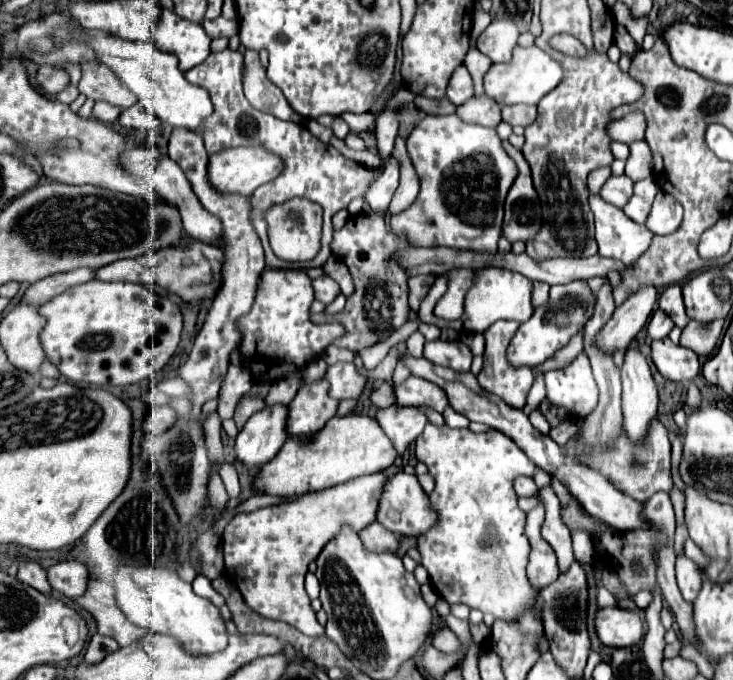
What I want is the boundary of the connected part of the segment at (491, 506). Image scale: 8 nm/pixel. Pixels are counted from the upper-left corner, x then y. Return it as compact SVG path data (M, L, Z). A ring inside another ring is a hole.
M427 424L423 434L415 440L415 446L417 446L417 460L423 460L431 472L431 476L435 478L435 490L431 492L431 506L437 510L439 514L439 524L435 528L429 530L429 534L423 534L419 536L417 540L417 548L421 552L421 564L427 568L429 576L431 576L431 582L433 586L437 588L437 592L441 594L441 598L445 598L449 604L453 602L461 602L461 604L467 604L469 608L477 608L481 612L491 612L495 618L503 618L503 620L511 620L511 618L517 618L521 614L521 610L525 610L527 606L533 606L537 602L537 596L539 592L533 592L533 588L529 586L527 582L527 576L525 576L525 564L527 564L527 556L529 556L529 540L527 540L527 534L525 534L525 518L527 514L519 510L517 506L517 496L515 496L515 490L513 490L513 480L515 476L519 474L525 474L525 476L533 476L535 474L535 464L521 452L521 448L511 440L507 438L505 434L497 432L497 430L489 430L489 432L481 432L481 434L475 434L467 428L463 430L453 430L449 426L433 426L433 424Z

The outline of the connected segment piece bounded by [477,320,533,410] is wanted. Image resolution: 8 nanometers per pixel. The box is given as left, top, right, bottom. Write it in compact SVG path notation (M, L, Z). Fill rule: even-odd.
M501 320L501 322L495 322L489 330L483 332L487 346L485 346L485 356L483 356L483 370L479 372L477 380L479 380L479 386L483 390L487 390L489 394L499 396L507 406L523 410L525 404L527 404L527 394L529 394L531 384L533 384L533 370L529 366L517 368L505 356L507 346L509 346L513 334L517 332L517 328L519 328L519 322L513 322L513 320L505 322L505 320Z

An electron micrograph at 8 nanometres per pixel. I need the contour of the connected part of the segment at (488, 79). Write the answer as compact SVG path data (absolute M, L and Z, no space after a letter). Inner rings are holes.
M515 46L513 58L503 64L493 64L485 74L485 94L497 104L539 104L539 100L559 86L563 66L539 46Z

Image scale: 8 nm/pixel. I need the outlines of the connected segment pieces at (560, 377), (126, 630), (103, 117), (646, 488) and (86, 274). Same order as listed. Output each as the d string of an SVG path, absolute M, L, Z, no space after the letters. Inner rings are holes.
M581 352L565 370L545 372L545 384L547 400L557 408L565 408L567 418L571 420L583 420L597 406L599 390L585 352Z
M89 578L89 586L87 586L85 594L81 598L75 598L75 604L79 608L87 610L95 618L99 634L115 638L121 646L129 646L133 640L147 634L145 628L141 628L141 626L129 622L129 618L125 618L125 614L115 604L111 584L99 580L99 578Z
M95 102L93 106L93 118L99 120L99 122L107 122L107 124L113 124L117 118L119 118L121 110L109 102Z
M653 420L647 440L643 446L635 446L633 442L627 440L625 434L621 434L619 442L615 448L611 450L595 450L587 454L585 460L587 466L591 466L593 470L601 472L603 476L607 476L617 490L621 490L623 494L633 496L639 502L649 500L655 492L671 492L673 488L673 478L671 478L671 444L669 444L669 436L667 436L667 428L659 422Z
M77 268L77 270L65 272L65 274L53 274L49 278L43 278L43 280L37 280L35 284L31 284L27 288L27 292L23 294L21 302L31 302L35 306L41 306L43 302L51 300L55 294L61 294L67 288L89 282L89 280L93 280L93 270L89 270L89 268Z

